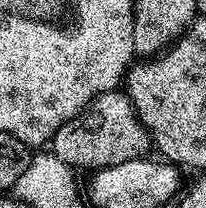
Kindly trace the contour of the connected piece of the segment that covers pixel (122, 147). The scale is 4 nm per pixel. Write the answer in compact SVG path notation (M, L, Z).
M123 91L102 92L98 98L94 98L79 114L70 122L66 122L60 127L50 141L50 151L52 155L62 158L73 170L88 168L95 170L106 166L118 166L118 162L130 162L147 157L150 152L150 137L144 129L144 123L136 117L136 111L132 108L132 103L128 101L127 95Z

